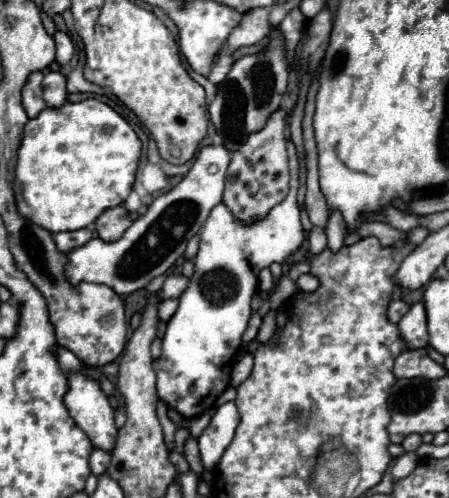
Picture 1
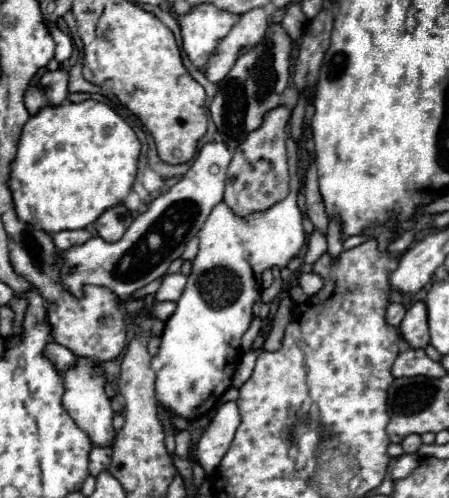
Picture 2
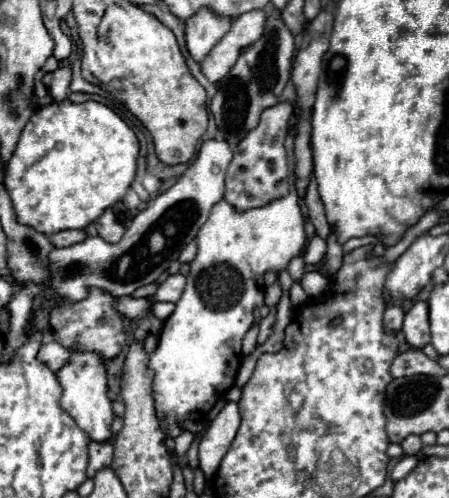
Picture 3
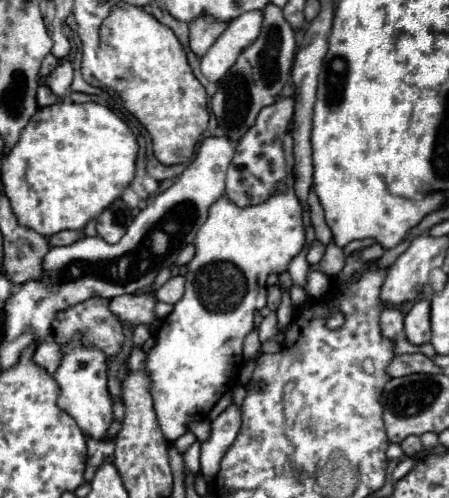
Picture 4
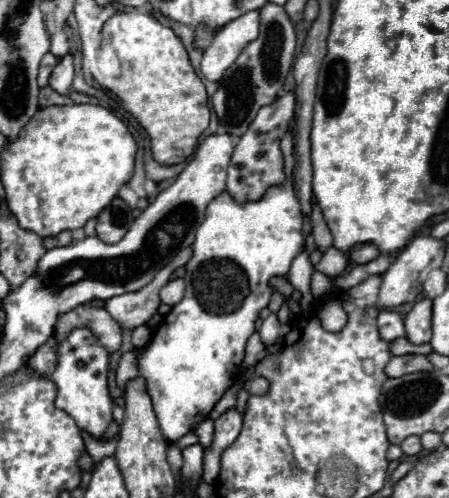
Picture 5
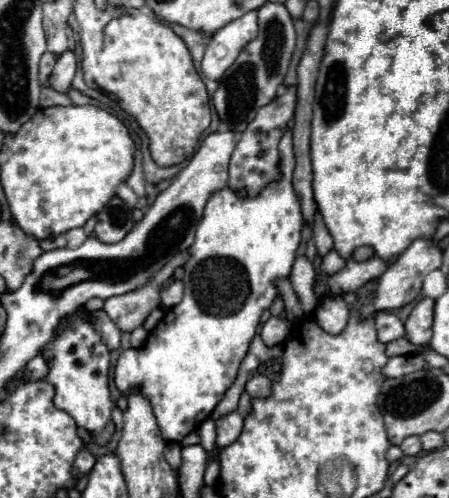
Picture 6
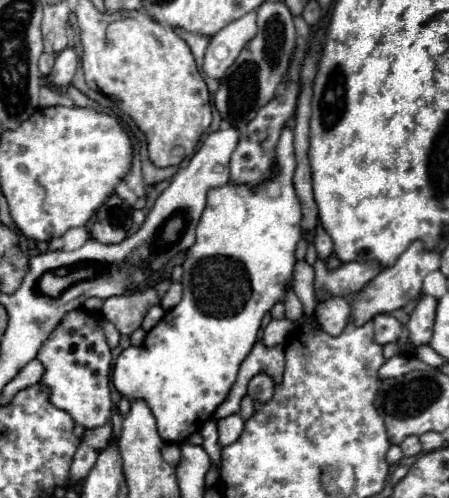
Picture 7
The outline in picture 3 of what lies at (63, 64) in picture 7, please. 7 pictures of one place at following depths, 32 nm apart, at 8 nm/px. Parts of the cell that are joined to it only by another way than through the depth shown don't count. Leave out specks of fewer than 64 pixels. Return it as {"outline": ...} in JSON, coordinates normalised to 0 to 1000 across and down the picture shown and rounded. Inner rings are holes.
{"outline":[[[147,129],[134,133],[134,137],[120,141],[120,145],[98,149],[94,165],[98,165],[98,173],[107,177],[107,189],[116,193],[120,205],[138,205],[138,201],[151,197],[151,189],[156,189],[156,181],[151,181],[156,157],[160,157],[156,133],[147,133]]]}

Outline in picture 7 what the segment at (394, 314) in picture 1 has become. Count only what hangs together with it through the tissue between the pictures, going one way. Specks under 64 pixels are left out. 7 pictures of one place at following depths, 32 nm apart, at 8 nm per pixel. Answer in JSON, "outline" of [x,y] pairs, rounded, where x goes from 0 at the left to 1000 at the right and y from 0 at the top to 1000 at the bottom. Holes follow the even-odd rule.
{"outline":[[[842,631],[833,639],[833,659],[837,659],[837,687],[842,691],[878,687],[895,671],[895,651],[873,631]]]}

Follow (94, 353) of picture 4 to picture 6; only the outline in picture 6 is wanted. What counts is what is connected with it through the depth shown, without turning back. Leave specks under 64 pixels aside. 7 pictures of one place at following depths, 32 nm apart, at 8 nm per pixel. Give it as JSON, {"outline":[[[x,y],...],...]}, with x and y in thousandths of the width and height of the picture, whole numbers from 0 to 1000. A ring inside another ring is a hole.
{"outline":[[[174,643],[134,667],[111,691],[102,691],[98,703],[111,719],[111,747],[102,763],[125,779],[120,815],[151,827],[178,859],[192,859],[214,892],[236,892],[254,871],[254,851],[245,847],[254,807],[245,803],[241,783],[245,703],[232,695],[223,671],[205,659],[200,647]]]}

